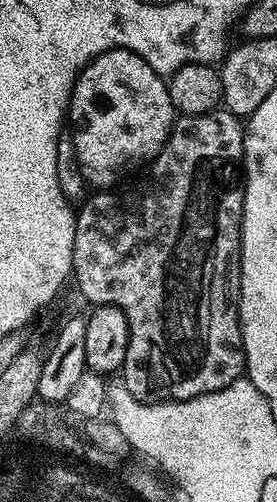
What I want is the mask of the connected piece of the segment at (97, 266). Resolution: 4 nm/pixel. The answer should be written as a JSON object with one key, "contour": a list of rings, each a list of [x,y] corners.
{"contour":[[[217,108],[209,114],[177,117],[166,144],[151,163],[152,187],[148,190],[148,202],[138,203],[136,210],[124,210],[123,200],[112,194],[116,192],[92,192],[96,194],[89,193],[76,210],[71,277],[74,282],[76,278],[76,286],[86,301],[96,306],[117,306],[126,316],[130,344],[126,344],[122,384],[136,398],[160,400],[167,396],[171,401],[181,402],[187,398],[196,398],[199,394],[218,392],[245,373],[244,341],[240,331],[240,221],[244,219],[244,187],[242,166],[238,161],[244,157],[244,132],[241,119],[225,108]]]}

